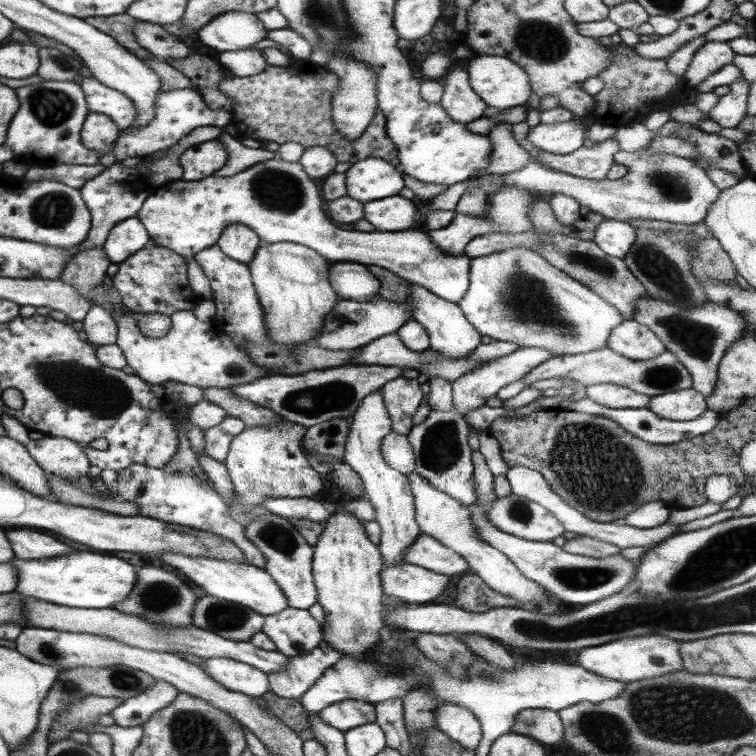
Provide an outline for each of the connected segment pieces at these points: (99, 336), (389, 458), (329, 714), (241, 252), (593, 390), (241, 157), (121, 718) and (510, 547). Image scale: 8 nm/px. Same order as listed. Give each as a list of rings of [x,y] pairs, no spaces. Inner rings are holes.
[[[94,305],[82,320],[83,330],[87,334],[87,341],[95,346],[102,346],[117,341],[118,327],[113,316],[102,306]]]
[[[394,431],[382,439],[382,456],[394,470],[408,476],[415,471],[415,456],[406,435]]]
[[[345,700],[327,706],[321,710],[320,721],[345,733],[363,724],[376,722],[376,711],[373,704],[361,700]]]
[[[230,224],[222,230],[217,245],[227,257],[248,265],[262,243],[258,234],[244,224]]]
[[[599,384],[586,387],[586,396],[608,408],[646,408],[650,396],[638,394],[623,386]]]
[[[222,131],[220,138],[217,138],[225,144],[228,152],[228,158],[224,167],[217,171],[214,176],[233,176],[247,170],[259,162],[274,159],[277,157],[276,152],[268,151],[261,147],[250,148],[241,143],[241,137],[234,137],[227,132]]]
[[[154,679],[154,684],[150,688],[146,688],[142,694],[123,700],[110,715],[114,718],[114,724],[118,726],[124,728],[140,726],[148,722],[155,712],[170,706],[179,692],[176,686],[164,680]]]
[[[482,506],[472,507],[473,514],[471,515],[471,522],[475,525],[475,532],[479,535],[483,542],[486,542],[490,547],[498,552],[502,552],[523,574],[528,580],[536,582],[542,589],[546,590],[548,594],[552,595],[555,600],[560,600],[564,606],[582,606],[594,603],[596,601],[613,596],[631,586],[635,578],[634,572],[637,566],[630,563],[621,554],[610,556],[608,558],[596,559],[588,558],[578,554],[569,554],[555,546],[553,542],[535,542],[525,540],[525,538],[518,538],[512,534],[507,534],[495,528],[488,518],[484,515]]]

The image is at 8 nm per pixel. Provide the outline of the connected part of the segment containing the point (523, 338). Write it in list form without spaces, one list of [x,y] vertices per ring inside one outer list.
[[[510,247],[502,252],[473,258],[470,261],[468,290],[457,305],[481,336],[514,342],[518,347],[542,347],[546,351],[552,351],[552,356],[586,354],[604,348],[612,329],[625,322],[610,302],[604,301],[588,286],[580,284],[526,247]]]

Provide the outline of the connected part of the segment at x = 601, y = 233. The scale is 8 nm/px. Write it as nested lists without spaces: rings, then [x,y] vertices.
[[[604,219],[602,224],[596,227],[593,241],[608,256],[624,260],[624,257],[630,252],[630,247],[636,241],[636,228],[628,221]]]

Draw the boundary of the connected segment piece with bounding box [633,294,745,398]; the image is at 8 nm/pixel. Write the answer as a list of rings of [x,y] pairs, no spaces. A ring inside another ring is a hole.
[[[642,296],[634,302],[635,322],[652,329],[652,332],[664,343],[664,346],[688,369],[692,375],[692,387],[708,398],[714,392],[718,380],[718,368],[726,349],[738,337],[742,337],[745,321],[736,310],[718,306],[714,302],[704,302],[702,306],[694,306],[682,310],[670,302]]]

